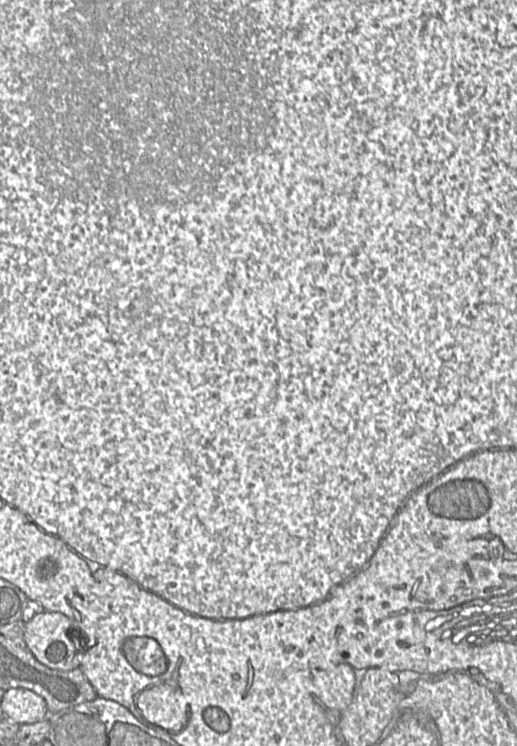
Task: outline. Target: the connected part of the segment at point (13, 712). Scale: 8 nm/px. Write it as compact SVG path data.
M25 688L5 691L1 699L5 718L19 725L33 724L49 716L45 700L35 692Z

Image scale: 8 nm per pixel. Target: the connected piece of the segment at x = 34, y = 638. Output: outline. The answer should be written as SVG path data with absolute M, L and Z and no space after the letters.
M54 611L37 614L24 626L24 640L29 650L41 664L55 670L69 671L79 667L83 657L80 634L66 615Z

